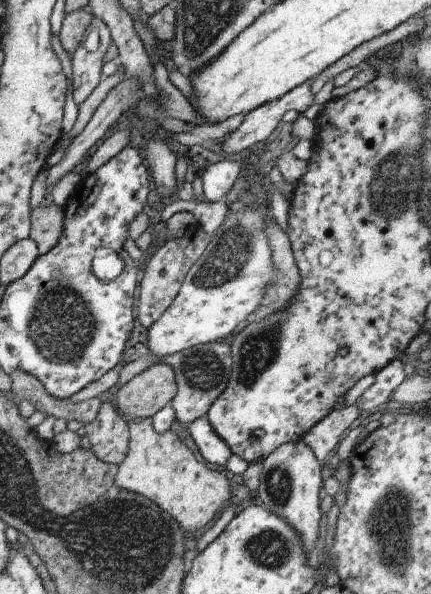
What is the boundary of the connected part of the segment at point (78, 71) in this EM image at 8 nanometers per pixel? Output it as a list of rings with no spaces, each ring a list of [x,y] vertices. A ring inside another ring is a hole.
[[[94,17],[71,59],[72,97],[76,105],[82,105],[103,79],[103,57],[110,43],[112,39],[108,26],[99,17]]]

